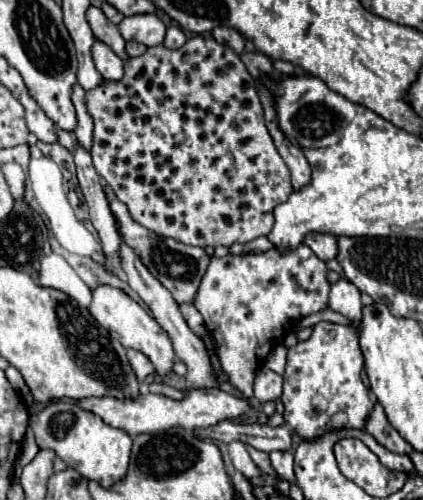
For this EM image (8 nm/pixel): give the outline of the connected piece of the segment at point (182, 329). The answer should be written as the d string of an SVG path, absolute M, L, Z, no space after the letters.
M120 240L120 262L122 262L122 268L128 276L128 284L132 290L138 292L138 296L146 302L146 306L152 310L152 316L156 318L156 322L162 326L162 330L168 334L172 346L174 346L174 352L176 356L188 366L188 374L186 374L186 380L190 382L190 386L216 386L216 380L210 372L210 358L208 358L208 352L206 352L206 346L204 342L188 328L188 324L184 322L182 318L182 312L176 304L176 300L172 298L172 294L160 284L158 278L154 278L150 274L150 270L144 266L144 262L140 260L140 256L134 252L134 248L130 248L124 240Z

